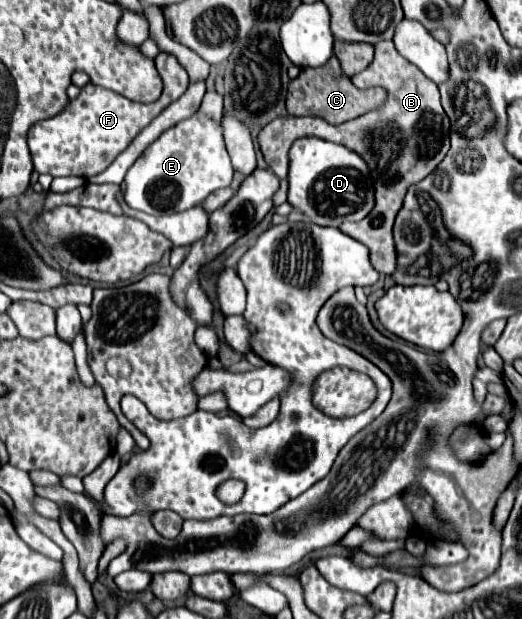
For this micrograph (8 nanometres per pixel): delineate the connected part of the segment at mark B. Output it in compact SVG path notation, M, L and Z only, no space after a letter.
M379 41L375 45L375 57L367 69L357 73L353 85L359 87L385 87L387 99L377 111L369 111L353 121L345 121L341 125L329 125L317 117L277 117L269 125L259 131L259 147L267 167L283 181L287 177L287 153L295 139L299 137L319 137L331 143L341 143L347 149L353 149L363 161L367 161L369 169L373 169L373 183L375 183L375 207L359 223L345 223L339 229L361 241L369 249L371 265L385 275L391 275L397 267L397 253L393 245L393 221L397 211L403 205L403 197L409 185L427 177L447 155L449 151L449 117L445 115L439 89L429 81L415 65L405 61L393 41Z

